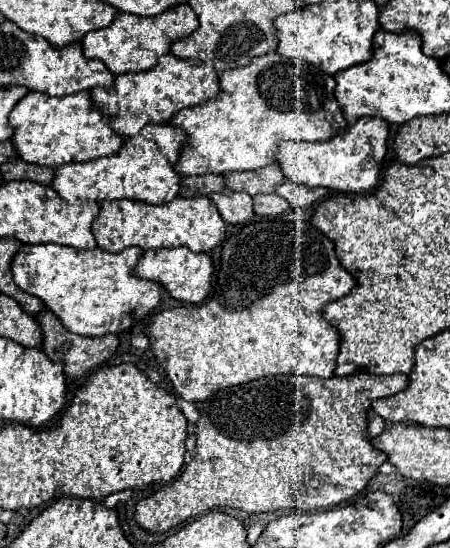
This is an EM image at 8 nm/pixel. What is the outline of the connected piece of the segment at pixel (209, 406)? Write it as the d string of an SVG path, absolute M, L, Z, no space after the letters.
M358 372L358 374L350 374L344 378L314 378L314 376L300 376L300 374L290 374L290 376L268 376L268 378L258 378L240 386L232 386L232 388L224 388L214 392L208 400L204 400L200 404L200 418L196 420L196 448L192 452L192 460L180 470L180 474L174 478L172 484L166 484L162 490L158 490L156 494L142 498L136 504L134 510L134 520L140 528L148 530L148 532L168 532L170 528L186 522L188 518L198 518L204 512L212 510L212 508L220 508L220 506L228 506L228 508L238 508L244 512L276 512L276 510L292 510L292 508L300 508L300 510L320 510L320 508L330 508L330 506L340 506L342 502L348 502L350 498L358 496L368 482L376 476L378 466L382 462L386 462L388 458L384 456L384 452L376 450L372 444L372 434L368 430L374 412L372 412L372 400L376 398L386 398L386 396L394 396L398 392L402 392L408 386L408 376L404 374L390 374L390 376L376 376L376 374L366 374L366 372Z

